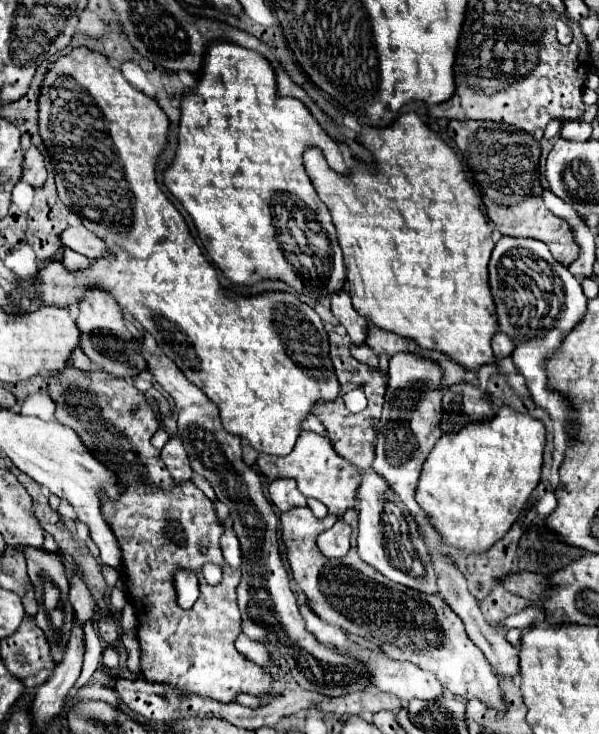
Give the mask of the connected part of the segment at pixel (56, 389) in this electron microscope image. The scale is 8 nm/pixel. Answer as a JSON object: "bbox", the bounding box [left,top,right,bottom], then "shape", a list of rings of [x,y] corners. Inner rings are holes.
{"bbox":[50,365,272,701],"shape":[[[68,365],[64,371],[56,375],[54,385],[50,385],[50,397],[56,403],[56,419],[74,429],[76,435],[88,445],[88,449],[112,467],[122,483],[126,485],[126,491],[116,503],[102,503],[102,513],[106,523],[112,527],[118,545],[122,549],[122,563],[124,563],[124,573],[122,577],[126,579],[130,603],[136,609],[138,617],[138,641],[142,647],[142,673],[146,679],[154,679],[158,683],[168,683],[170,687],[180,687],[182,691],[192,691],[198,695],[208,695],[216,701],[234,701],[238,693],[248,693],[256,697],[266,697],[272,685],[270,673],[266,673],[260,665],[244,659],[236,647],[234,641],[240,635],[240,613],[236,605],[236,587],[240,583],[240,571],[236,567],[226,565],[222,551],[220,551],[220,535],[222,535],[222,525],[218,523],[218,515],[214,511],[212,501],[196,487],[192,481],[174,485],[172,477],[166,469],[166,465],[160,459],[160,451],[152,447],[150,439],[158,431],[160,421],[156,417],[156,411],[152,403],[148,403],[130,381],[116,379],[112,375],[104,375],[104,371],[88,371],[82,373]],[[200,537],[210,537],[210,545],[206,553],[198,551],[198,541]],[[204,563],[216,563],[222,567],[222,579],[218,585],[208,585],[202,567]],[[178,567],[186,567],[196,571],[200,579],[200,599],[194,603],[192,609],[184,611],[176,603],[176,591],[174,591],[174,571]]]}

